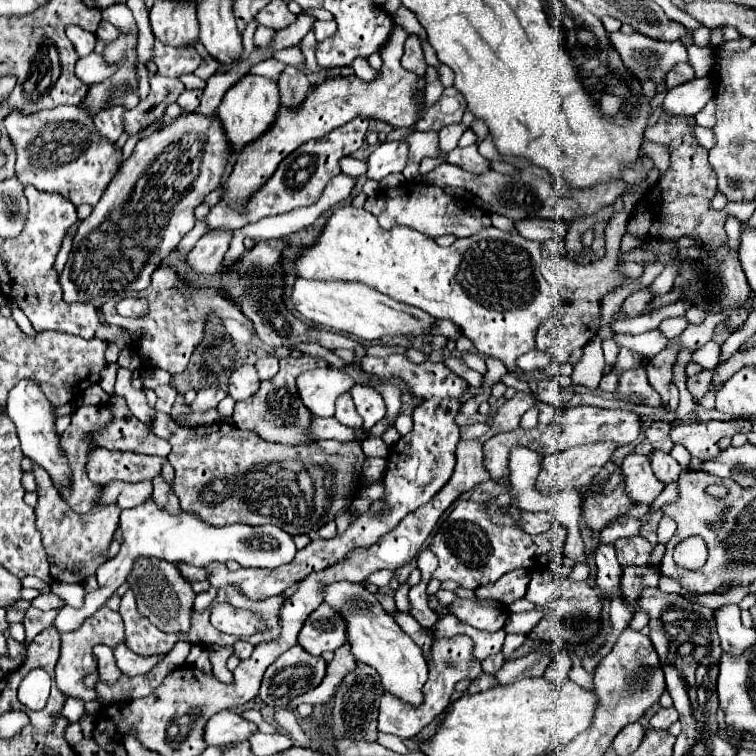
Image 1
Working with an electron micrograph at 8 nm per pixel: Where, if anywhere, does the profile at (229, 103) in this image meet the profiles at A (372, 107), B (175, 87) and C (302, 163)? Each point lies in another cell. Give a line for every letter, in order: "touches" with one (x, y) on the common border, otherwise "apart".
A: touches (262, 133)
B: apart
C: apart

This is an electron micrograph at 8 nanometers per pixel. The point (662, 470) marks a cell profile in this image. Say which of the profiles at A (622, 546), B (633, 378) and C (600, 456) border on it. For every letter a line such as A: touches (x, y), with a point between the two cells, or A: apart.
A: apart
B: apart
C: apart

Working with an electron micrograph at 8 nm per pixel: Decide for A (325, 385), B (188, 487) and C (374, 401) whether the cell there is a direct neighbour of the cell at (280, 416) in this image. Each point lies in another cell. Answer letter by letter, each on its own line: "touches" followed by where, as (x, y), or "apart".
A: touches (297, 390)
B: touches (264, 438)
C: apart

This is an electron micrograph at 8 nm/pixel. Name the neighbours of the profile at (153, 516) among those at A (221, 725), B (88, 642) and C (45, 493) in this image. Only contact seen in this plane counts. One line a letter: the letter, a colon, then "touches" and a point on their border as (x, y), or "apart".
A: apart
B: touches (84, 619)
C: touches (119, 518)

